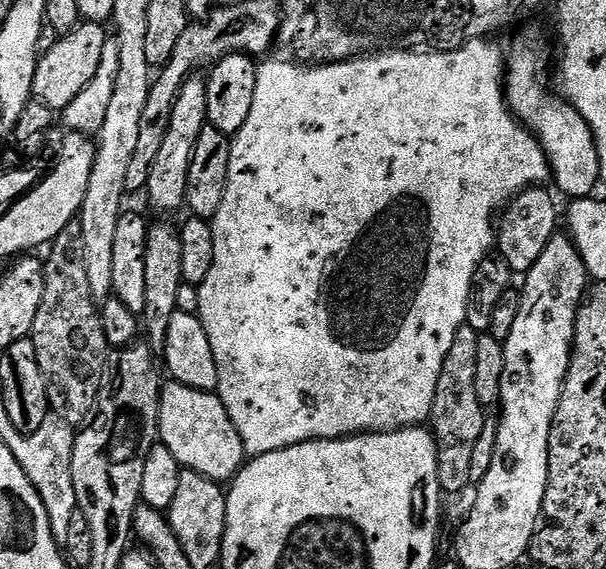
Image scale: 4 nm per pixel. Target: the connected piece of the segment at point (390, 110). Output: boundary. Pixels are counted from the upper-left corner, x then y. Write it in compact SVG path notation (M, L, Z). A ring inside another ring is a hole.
M475 39L464 43L454 51L435 53L421 53L416 49L385 49L379 53L345 59L342 63L301 65L296 61L287 63L284 59L272 58L265 58L257 66L258 85L254 85L254 106L250 108L250 117L246 117L246 125L242 125L242 129L238 129L238 133L231 136L232 148L226 193L222 197L222 205L218 205L218 213L210 220L214 233L214 265L206 276L206 281L202 281L198 288L200 293L198 314L206 329L206 337L210 337L210 349L218 365L218 394L230 421L234 421L234 429L238 429L238 437L242 437L242 445L249 456L274 453L278 449L286 449L290 445L315 439L344 439L347 435L398 431L401 427L427 424L432 418L438 377L442 377L442 361L446 361L446 353L450 353L450 345L454 345L454 336L460 327L465 326L468 317L470 285L474 281L474 273L478 265L482 265L482 261L493 254L498 243L498 227L494 220L520 192L527 191L533 185L547 184L550 179L548 159L540 147L540 142L509 108L504 85L505 52L503 55L488 39Z

